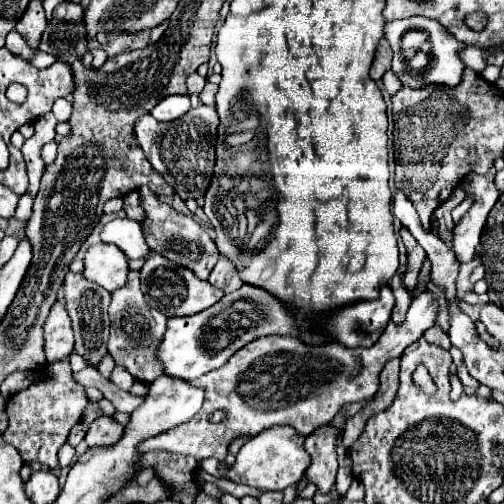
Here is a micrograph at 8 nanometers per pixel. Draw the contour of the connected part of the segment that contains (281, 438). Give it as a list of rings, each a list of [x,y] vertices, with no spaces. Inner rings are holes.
[[[277,426],[277,428],[265,428],[265,432],[259,432],[257,436],[249,438],[239,454],[233,466],[223,466],[219,470],[219,460],[205,458],[199,462],[199,468],[209,472],[215,478],[229,478],[233,482],[249,484],[261,490],[285,490],[287,486],[293,486],[301,480],[305,474],[305,468],[309,468],[309,452],[305,452],[305,438],[299,436],[299,432],[293,432],[289,426]]]

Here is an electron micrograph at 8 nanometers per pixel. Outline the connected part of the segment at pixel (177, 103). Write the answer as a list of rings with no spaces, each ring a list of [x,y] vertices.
[[[167,96],[163,98],[153,110],[151,110],[151,116],[159,122],[171,122],[183,114],[187,114],[191,108],[191,102],[189,102],[189,96]]]

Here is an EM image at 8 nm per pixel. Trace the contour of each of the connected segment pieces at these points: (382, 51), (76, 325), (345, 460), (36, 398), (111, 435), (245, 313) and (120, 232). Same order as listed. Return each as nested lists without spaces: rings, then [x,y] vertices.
[[[383,38],[377,46],[377,54],[375,54],[375,62],[371,66],[371,78],[375,82],[379,82],[383,78],[383,74],[391,68],[391,60],[393,60],[393,52],[389,48],[389,42]]]
[[[69,272],[65,276],[63,288],[65,288],[65,308],[69,312],[69,318],[73,322],[73,332],[75,332],[75,352],[83,356],[89,362],[89,366],[99,366],[99,362],[107,354],[107,340],[109,340],[107,308],[111,302],[111,294],[99,284],[85,280],[83,274],[75,274],[75,272]]]
[[[341,440],[337,446],[337,456],[339,456],[339,472],[336,475],[336,491],[339,492],[339,496],[345,496],[352,483],[353,474],[351,474],[351,460],[347,456],[347,450],[341,446]]]
[[[69,358],[55,364],[47,364],[45,372],[47,378],[13,394],[7,400],[9,428],[1,436],[5,442],[13,444],[19,450],[21,458],[27,464],[39,462],[43,466],[57,468],[59,448],[65,444],[69,430],[81,420],[83,408],[87,404],[87,396],[85,396],[85,388],[75,384],[71,378]]]
[[[99,416],[87,430],[85,442],[93,448],[93,446],[111,446],[115,444],[121,436],[123,436],[125,428],[121,424],[117,424],[113,418],[109,416]]]
[[[243,284],[237,292],[225,294],[217,304],[207,308],[205,312],[169,318],[167,332],[159,350],[159,360],[165,366],[165,374],[177,376],[183,380],[197,380],[205,372],[221,368],[233,352],[241,350],[257,336],[301,336],[303,328],[299,328],[297,316],[291,306],[277,300],[271,292],[257,288],[253,284]]]
[[[115,218],[107,222],[101,230],[101,242],[119,246],[129,260],[145,258],[149,254],[149,248],[141,232],[141,224],[129,218]]]

